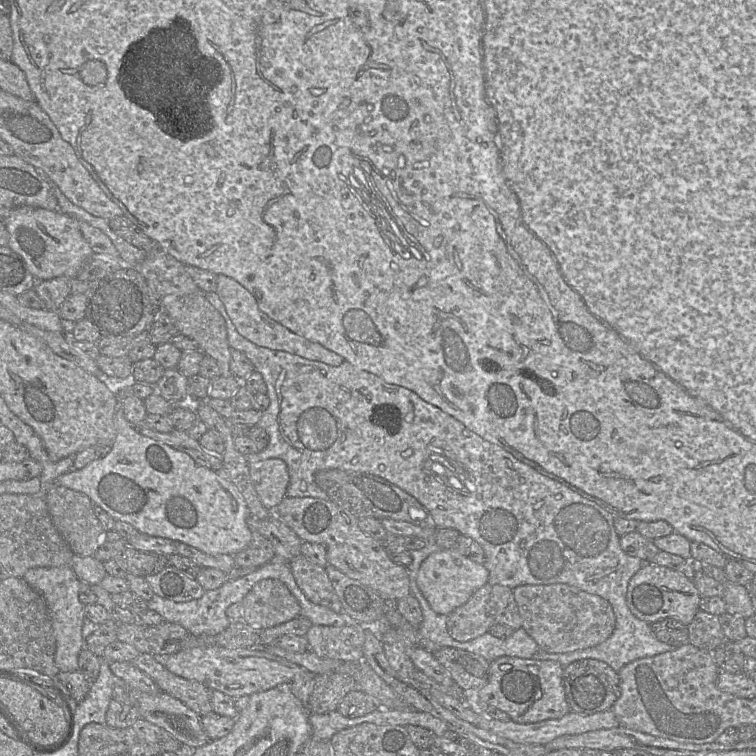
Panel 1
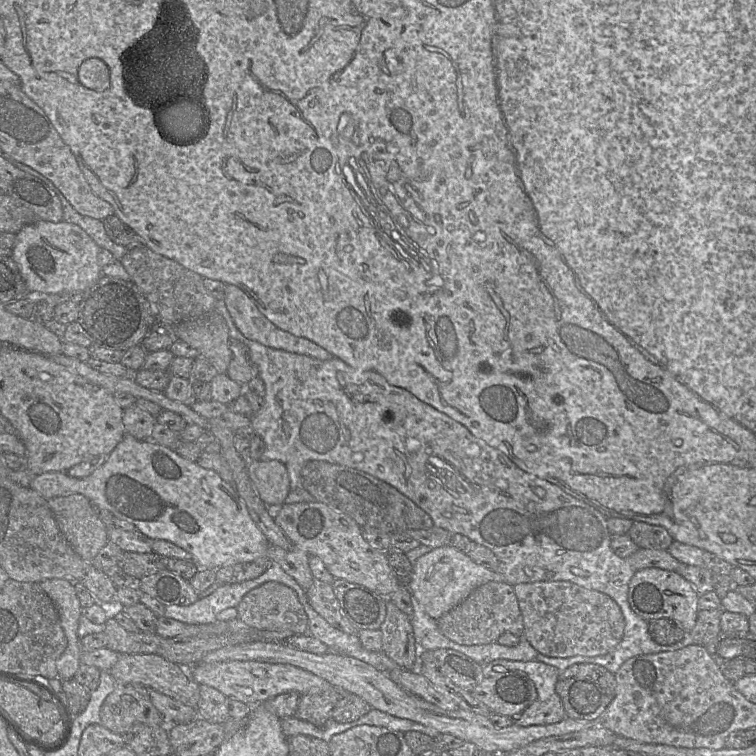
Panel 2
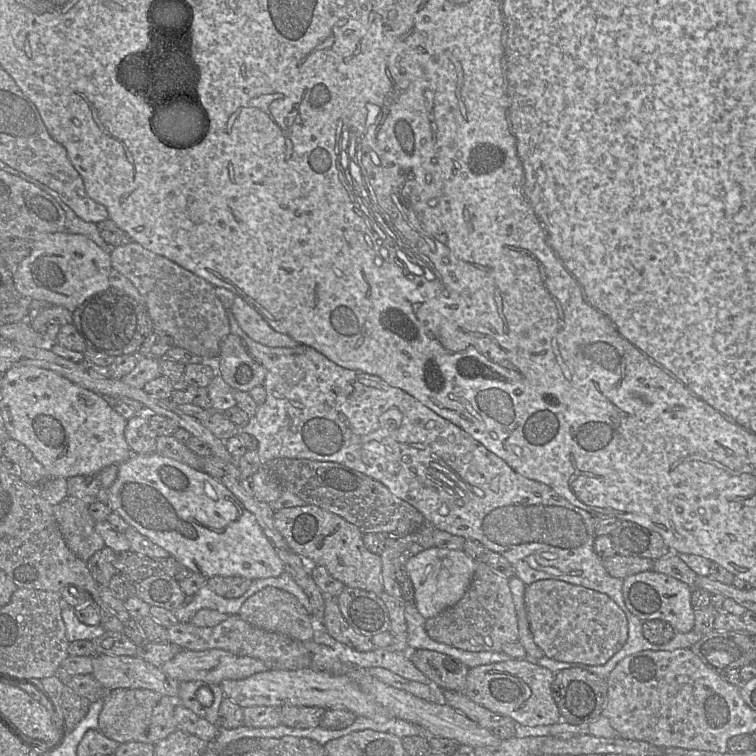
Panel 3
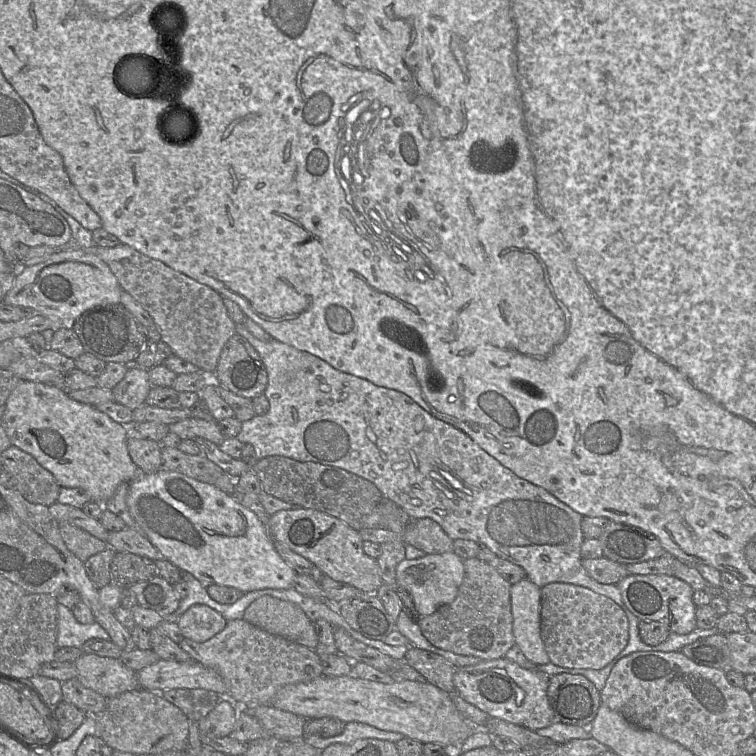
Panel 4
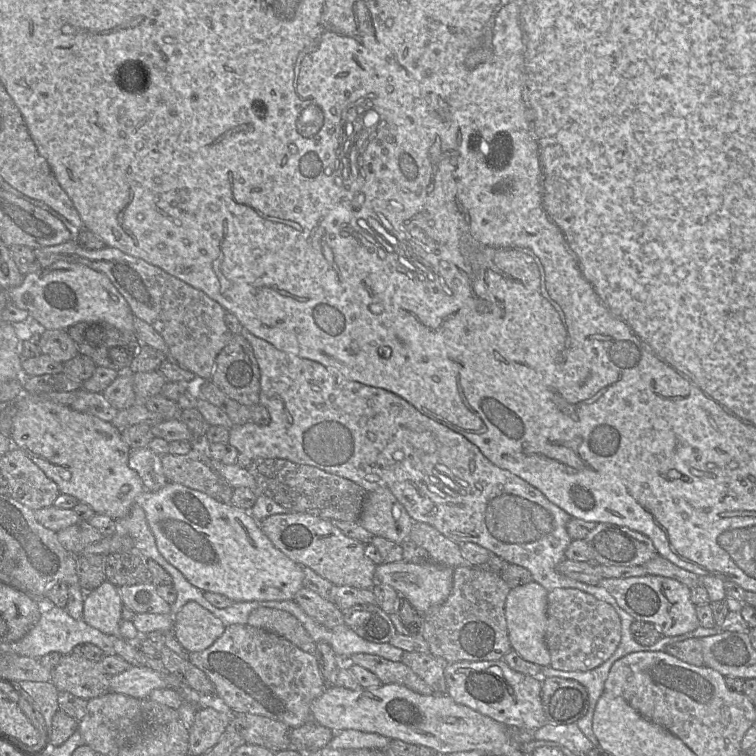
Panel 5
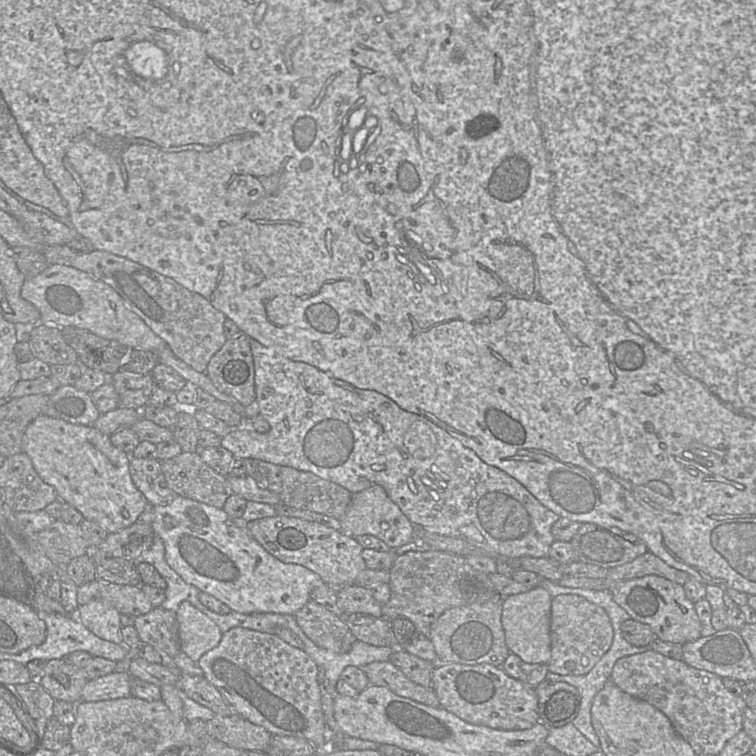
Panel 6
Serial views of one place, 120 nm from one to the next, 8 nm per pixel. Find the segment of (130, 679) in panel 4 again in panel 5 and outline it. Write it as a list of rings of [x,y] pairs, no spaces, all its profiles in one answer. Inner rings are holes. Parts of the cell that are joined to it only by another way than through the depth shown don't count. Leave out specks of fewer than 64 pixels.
[[[72,653],[62,655],[51,674],[51,681],[58,691],[70,692],[85,700],[109,692],[110,676],[103,671],[100,662]]]

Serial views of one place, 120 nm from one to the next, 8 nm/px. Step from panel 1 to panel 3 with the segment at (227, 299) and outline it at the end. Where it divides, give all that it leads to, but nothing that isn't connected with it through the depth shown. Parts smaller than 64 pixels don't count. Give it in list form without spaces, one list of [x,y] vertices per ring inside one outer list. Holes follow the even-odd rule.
[[[235,296],[230,311],[242,331],[258,343],[270,347],[303,345],[289,335],[274,330],[264,317],[240,296]]]

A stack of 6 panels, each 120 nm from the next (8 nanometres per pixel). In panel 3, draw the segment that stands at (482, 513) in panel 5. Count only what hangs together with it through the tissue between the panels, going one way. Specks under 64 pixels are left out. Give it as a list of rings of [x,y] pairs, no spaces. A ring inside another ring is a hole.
[[[227,310],[227,315],[231,333],[240,336],[244,340],[251,355],[265,368],[265,379],[263,386],[266,390],[266,400],[262,405],[258,406],[256,414],[250,417],[248,424],[241,428],[241,432],[246,432],[258,440],[257,451],[262,465],[276,458],[311,459],[316,461],[337,462],[343,464],[385,485],[395,496],[408,502],[410,505],[416,508],[425,517],[426,522],[433,525],[436,529],[446,531],[453,535],[461,536],[465,539],[477,540],[481,542],[487,549],[501,554],[511,563],[515,570],[515,576],[522,580],[525,585],[528,586],[538,580],[555,579],[574,585],[584,586],[609,596],[626,615],[628,620],[627,641],[624,646],[603,665],[593,666],[578,662],[560,662],[552,658],[548,658],[547,656],[543,656],[540,659],[534,659],[527,655],[526,660],[537,663],[540,666],[549,669],[553,673],[563,669],[577,667],[592,672],[601,678],[607,679],[614,667],[628,655],[632,655],[644,650],[673,651],[679,648],[690,648],[705,635],[696,633],[693,630],[688,633],[677,632],[670,642],[662,645],[651,643],[644,637],[642,630],[643,621],[631,613],[625,604],[623,598],[623,579],[611,576],[604,566],[603,559],[594,551],[596,534],[593,524],[594,516],[592,514],[571,504],[568,500],[557,494],[550,486],[520,475],[504,460],[485,448],[485,446],[483,446],[479,441],[475,440],[463,429],[453,424],[449,420],[441,417],[404,390],[389,385],[376,375],[339,366],[325,355],[308,345],[303,344],[295,347],[270,347],[258,343],[252,340],[246,333],[242,331],[230,310]]]

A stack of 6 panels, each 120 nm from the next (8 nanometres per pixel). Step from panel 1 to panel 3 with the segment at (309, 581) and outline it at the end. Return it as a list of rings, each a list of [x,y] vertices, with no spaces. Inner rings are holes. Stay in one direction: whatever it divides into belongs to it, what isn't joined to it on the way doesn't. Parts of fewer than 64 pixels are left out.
[[[326,597],[323,624],[326,631],[338,642],[356,651],[368,652],[374,648],[370,638],[355,631],[343,617],[333,597]]]

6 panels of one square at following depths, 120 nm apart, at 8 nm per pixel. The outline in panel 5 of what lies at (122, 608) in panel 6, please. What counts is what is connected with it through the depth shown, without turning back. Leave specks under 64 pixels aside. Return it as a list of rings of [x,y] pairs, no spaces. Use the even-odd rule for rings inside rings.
[[[154,583],[136,584],[118,588],[122,604],[137,613],[170,614],[171,605],[158,593]]]

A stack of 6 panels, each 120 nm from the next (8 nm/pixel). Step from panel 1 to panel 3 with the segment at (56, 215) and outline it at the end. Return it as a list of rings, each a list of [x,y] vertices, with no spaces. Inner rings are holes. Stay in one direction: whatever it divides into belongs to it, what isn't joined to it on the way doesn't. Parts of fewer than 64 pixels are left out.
[[[55,232],[29,244],[30,254],[14,269],[15,287],[22,297],[44,300],[74,312],[88,297],[110,286],[110,254],[85,235]]]

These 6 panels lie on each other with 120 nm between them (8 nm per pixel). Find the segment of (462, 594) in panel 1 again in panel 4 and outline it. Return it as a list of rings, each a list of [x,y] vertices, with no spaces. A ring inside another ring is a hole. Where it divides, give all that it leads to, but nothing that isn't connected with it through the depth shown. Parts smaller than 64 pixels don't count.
[[[453,551],[442,554],[426,554],[413,560],[405,558],[396,568],[397,587],[406,589],[412,595],[416,610],[421,617],[429,616],[441,606],[453,602],[464,576],[464,560]]]

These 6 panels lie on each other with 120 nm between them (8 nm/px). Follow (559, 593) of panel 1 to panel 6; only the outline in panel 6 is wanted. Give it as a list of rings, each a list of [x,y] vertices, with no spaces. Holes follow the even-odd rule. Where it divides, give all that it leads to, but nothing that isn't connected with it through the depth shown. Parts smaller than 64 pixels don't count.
[[[575,594],[552,598],[550,617],[551,658],[549,671],[560,675],[584,675],[610,649],[614,631],[606,611]]]

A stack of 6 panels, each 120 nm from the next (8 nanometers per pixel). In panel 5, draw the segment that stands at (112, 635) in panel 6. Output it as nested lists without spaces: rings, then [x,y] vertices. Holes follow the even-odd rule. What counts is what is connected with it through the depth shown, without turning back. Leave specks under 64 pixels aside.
[[[105,580],[92,591],[86,592],[84,596],[83,618],[89,626],[101,631],[106,635],[121,637],[119,622],[121,620],[122,599],[118,588]]]

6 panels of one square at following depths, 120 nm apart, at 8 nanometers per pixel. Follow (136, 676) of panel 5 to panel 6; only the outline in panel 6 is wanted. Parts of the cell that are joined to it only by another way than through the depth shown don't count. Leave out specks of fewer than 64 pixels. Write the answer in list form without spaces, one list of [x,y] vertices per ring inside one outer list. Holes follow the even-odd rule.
[[[114,671],[92,679],[84,686],[81,700],[97,702],[131,696],[131,679],[128,671]]]

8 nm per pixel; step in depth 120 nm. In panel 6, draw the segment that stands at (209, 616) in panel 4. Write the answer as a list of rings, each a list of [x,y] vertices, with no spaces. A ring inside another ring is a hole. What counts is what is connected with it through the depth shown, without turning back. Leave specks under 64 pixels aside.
[[[190,602],[179,605],[176,618],[181,651],[194,662],[220,643],[223,633],[218,625]]]

